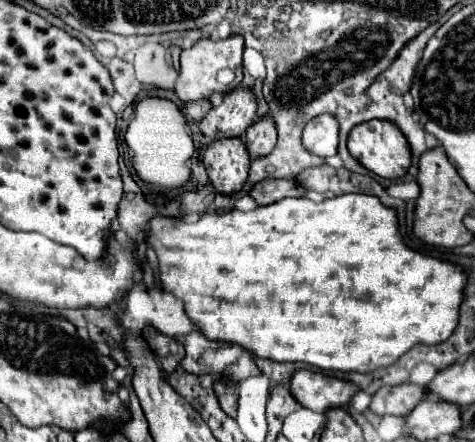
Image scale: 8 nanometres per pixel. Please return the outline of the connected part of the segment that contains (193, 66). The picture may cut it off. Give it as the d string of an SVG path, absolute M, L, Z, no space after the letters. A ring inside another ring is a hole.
M210 36L206 38L200 38L190 50L182 50L180 54L180 74L178 74L178 80L176 80L176 94L182 102L194 102L194 100L200 100L200 98L210 98L210 94L214 90L218 92L230 92L234 90L240 82L242 82L242 52L244 52L244 40L242 36L228 36L224 40L212 40ZM222 68L230 68L236 78L232 84L220 84L218 82L218 72Z

